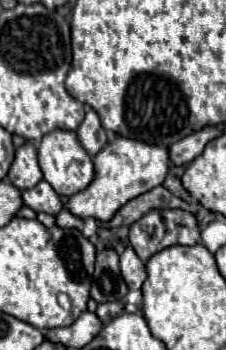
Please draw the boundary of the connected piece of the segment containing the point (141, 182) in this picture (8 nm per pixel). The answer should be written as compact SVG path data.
M116 136L114 142L108 142L94 156L94 168L96 168L94 180L86 186L86 190L70 196L66 208L80 218L92 216L96 220L108 222L116 214L116 210L124 206L130 198L136 198L138 194L152 190L154 186L160 186L164 182L170 168L170 154L166 146L152 146L132 138Z

